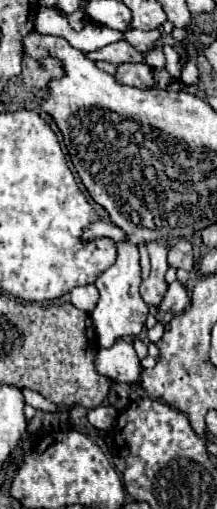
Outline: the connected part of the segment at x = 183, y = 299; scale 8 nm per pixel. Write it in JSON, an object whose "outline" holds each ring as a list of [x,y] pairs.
{"outline":[[[174,281],[174,283],[170,283],[168,293],[166,293],[166,297],[158,309],[166,311],[166,313],[182,313],[189,303],[190,295],[186,285],[182,285],[180,281]]]}

